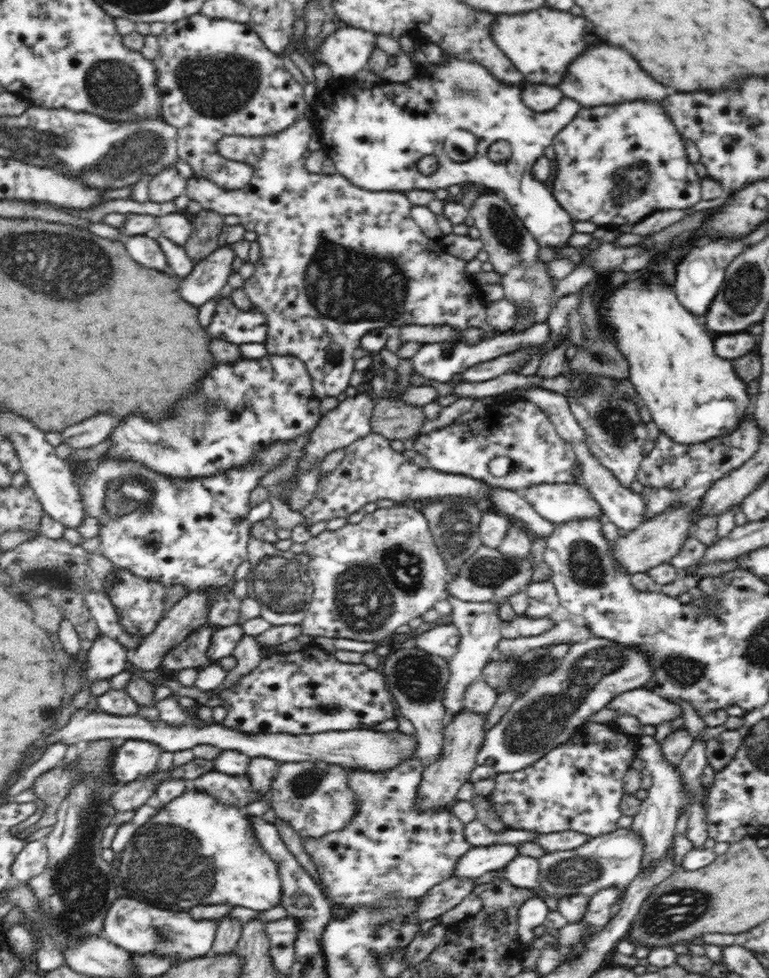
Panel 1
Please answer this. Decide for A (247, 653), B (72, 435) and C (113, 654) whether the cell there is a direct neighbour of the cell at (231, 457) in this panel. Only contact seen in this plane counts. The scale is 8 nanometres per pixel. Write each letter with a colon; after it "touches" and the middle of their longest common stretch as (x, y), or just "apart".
A: apart
B: touches (115, 430)
C: apart

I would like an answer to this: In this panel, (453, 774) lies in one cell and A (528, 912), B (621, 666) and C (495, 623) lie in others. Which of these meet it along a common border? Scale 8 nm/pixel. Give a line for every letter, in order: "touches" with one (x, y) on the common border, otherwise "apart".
A: apart
B: touches (479, 747)
C: touches (454, 714)

